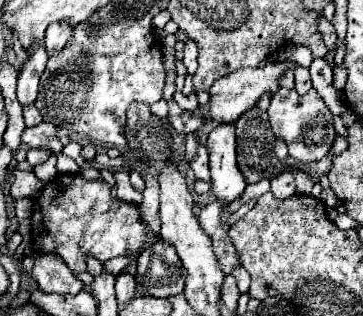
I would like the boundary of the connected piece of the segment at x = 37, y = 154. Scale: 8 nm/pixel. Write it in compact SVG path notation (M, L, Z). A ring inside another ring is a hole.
M45 148L29 150L29 152L27 152L27 162L29 162L31 166L37 166L37 164L43 164L49 156L51 156L51 152L49 152L49 150L45 150Z

